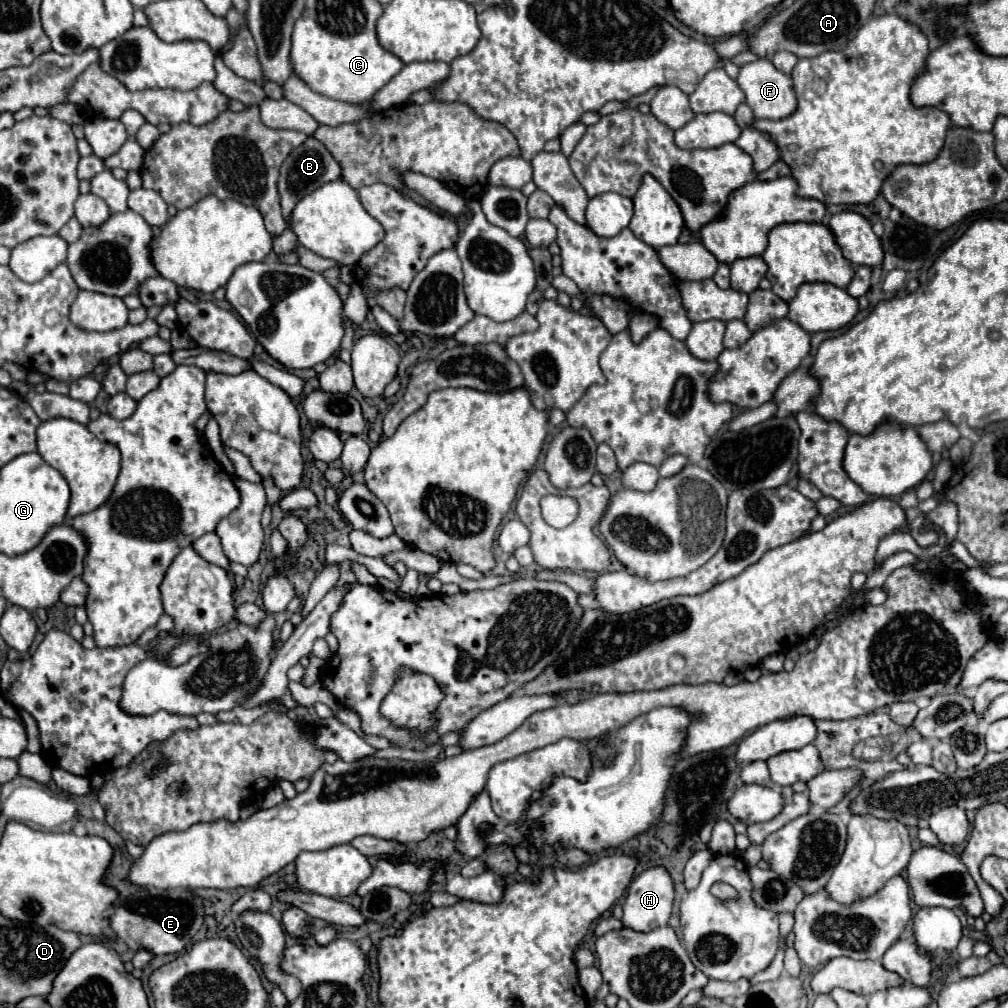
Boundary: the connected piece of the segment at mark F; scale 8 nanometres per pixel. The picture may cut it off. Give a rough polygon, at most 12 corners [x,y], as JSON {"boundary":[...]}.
{"boundary":[[768,58],[744,64],[738,86],[756,118],[796,110],[792,78]]}

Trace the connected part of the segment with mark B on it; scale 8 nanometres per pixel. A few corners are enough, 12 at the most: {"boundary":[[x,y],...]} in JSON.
{"boundary":[[314,136],[288,154],[278,178],[282,216],[340,164]]}

